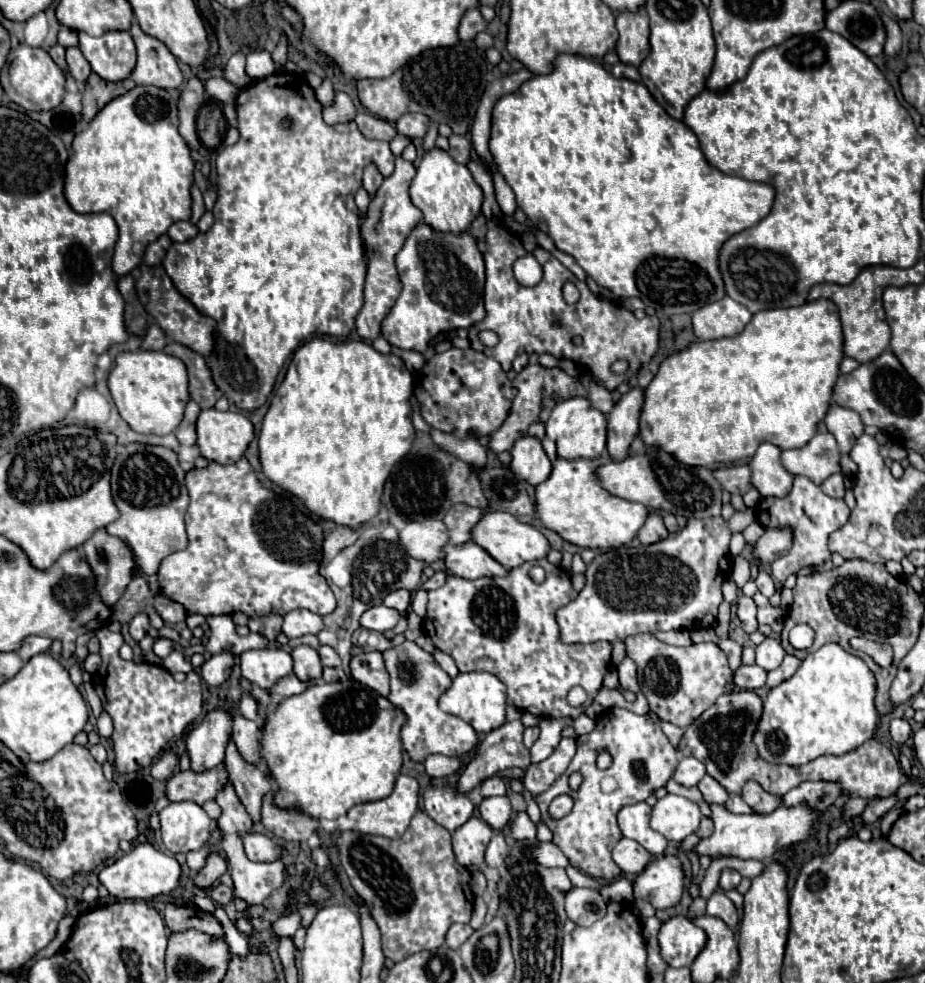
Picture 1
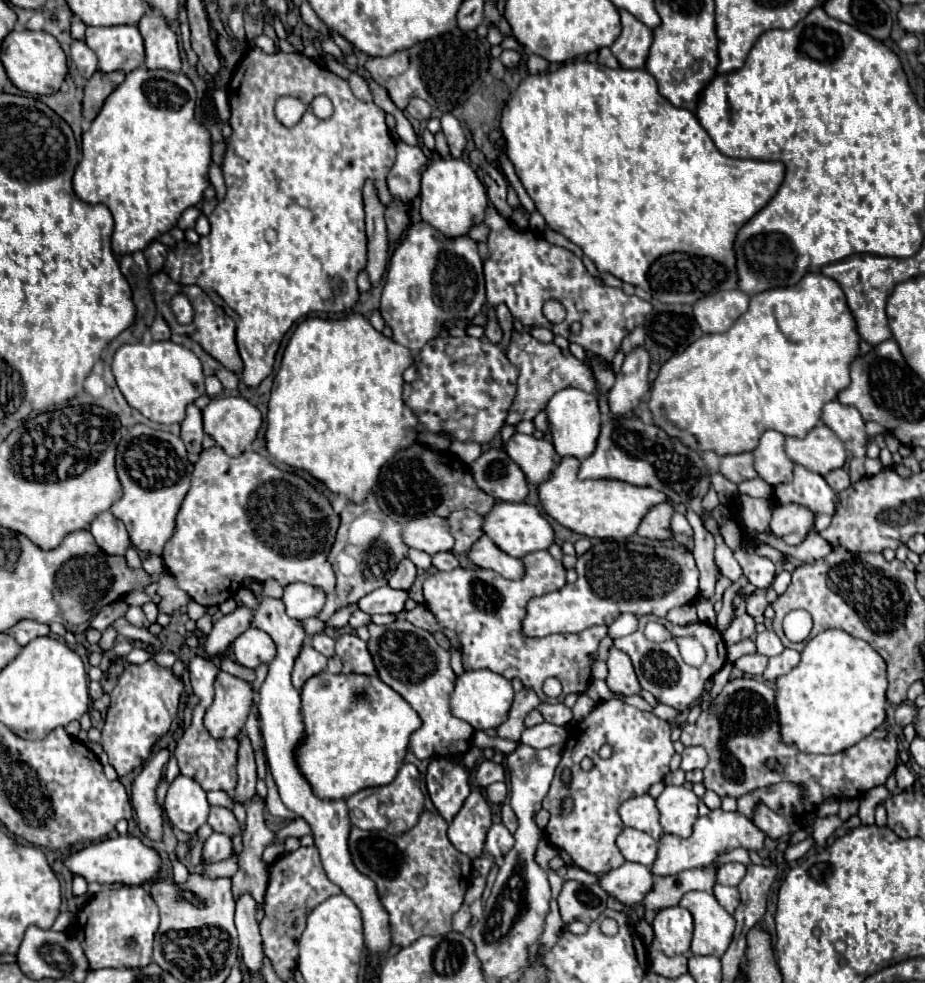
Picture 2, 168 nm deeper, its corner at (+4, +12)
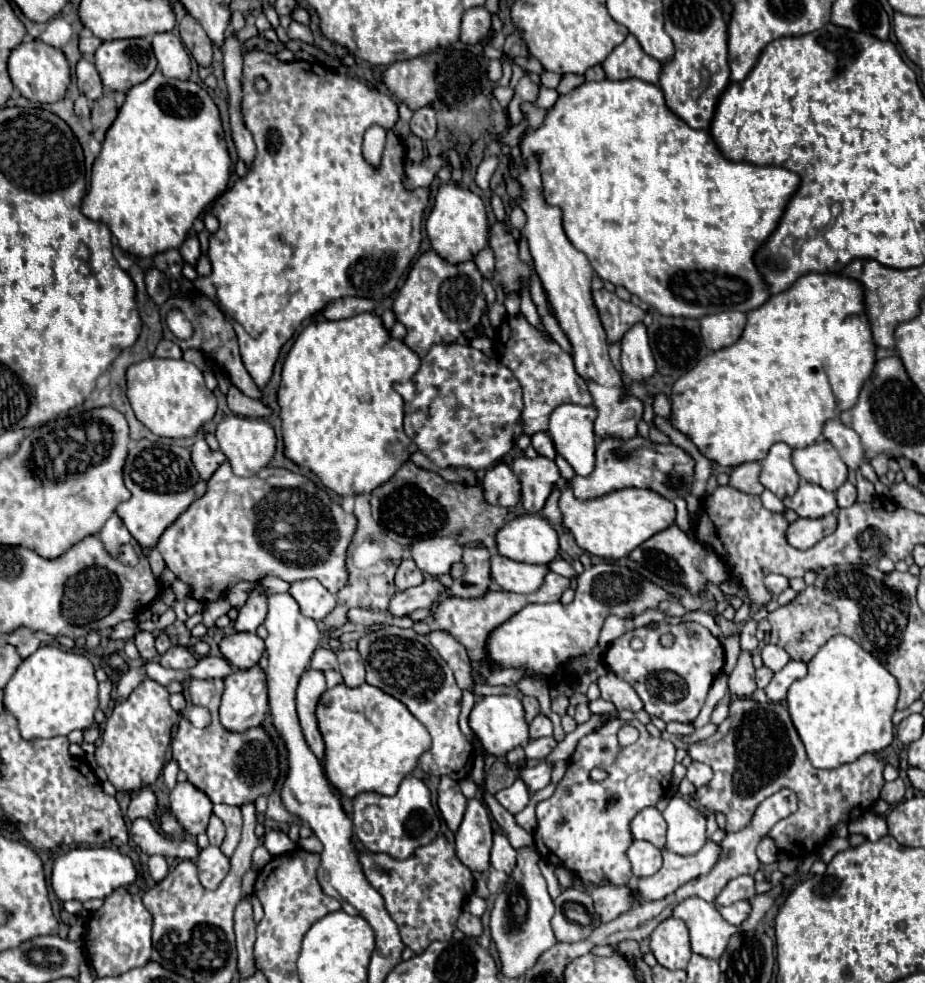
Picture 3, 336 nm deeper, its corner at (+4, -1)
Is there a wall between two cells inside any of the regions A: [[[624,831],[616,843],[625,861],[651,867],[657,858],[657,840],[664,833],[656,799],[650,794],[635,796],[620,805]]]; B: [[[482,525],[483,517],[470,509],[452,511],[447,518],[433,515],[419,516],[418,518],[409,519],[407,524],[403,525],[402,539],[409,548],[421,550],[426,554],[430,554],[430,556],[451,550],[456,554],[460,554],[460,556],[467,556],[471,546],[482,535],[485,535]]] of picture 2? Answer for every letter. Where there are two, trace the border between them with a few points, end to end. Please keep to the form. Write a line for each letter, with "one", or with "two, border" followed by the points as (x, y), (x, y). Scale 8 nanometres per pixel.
A: two, border (625, 827), (635, 827), (645, 831), (656, 841)
B: two, border (447, 518), (449, 530), (454, 539), (453, 549)

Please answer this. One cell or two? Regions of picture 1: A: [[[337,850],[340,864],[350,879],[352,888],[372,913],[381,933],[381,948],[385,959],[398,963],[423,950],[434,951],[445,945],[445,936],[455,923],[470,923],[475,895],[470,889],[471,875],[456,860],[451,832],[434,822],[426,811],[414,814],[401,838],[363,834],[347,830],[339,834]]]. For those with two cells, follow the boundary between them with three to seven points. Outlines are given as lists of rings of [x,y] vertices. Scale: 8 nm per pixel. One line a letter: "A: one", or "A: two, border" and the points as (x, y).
A: one

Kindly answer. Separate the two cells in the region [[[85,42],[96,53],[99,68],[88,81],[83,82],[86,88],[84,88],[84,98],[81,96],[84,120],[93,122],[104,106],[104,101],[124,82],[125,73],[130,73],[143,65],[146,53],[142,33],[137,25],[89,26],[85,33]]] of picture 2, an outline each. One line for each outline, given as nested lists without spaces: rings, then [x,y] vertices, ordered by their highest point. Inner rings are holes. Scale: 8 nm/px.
[[[137,25],[89,26],[85,33],[85,42],[96,53],[98,68],[102,72],[109,73],[120,70],[130,73],[132,70],[140,68],[146,59],[145,44]]]
[[[98,70],[88,81],[84,81],[84,98],[81,96],[84,120],[93,122],[104,101],[117,89],[125,80],[124,71],[102,72]]]

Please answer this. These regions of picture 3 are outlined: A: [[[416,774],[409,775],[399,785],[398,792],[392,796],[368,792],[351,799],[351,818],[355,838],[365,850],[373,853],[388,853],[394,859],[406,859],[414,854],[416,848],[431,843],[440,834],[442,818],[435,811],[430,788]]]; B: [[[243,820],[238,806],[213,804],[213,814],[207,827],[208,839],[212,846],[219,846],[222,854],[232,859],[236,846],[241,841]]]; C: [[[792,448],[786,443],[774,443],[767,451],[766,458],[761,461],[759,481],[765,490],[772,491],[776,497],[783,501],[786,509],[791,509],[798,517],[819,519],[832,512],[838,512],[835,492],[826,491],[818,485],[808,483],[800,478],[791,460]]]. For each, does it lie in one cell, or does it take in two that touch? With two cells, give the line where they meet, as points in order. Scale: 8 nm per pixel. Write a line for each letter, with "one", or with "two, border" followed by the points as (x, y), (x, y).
A: one
B: two, border (213, 814), (221, 820), (225, 831), (223, 841), (219, 846)
C: two, border (801, 479), (798, 482), (797, 489), (792, 494), (786, 495), (781, 499)

